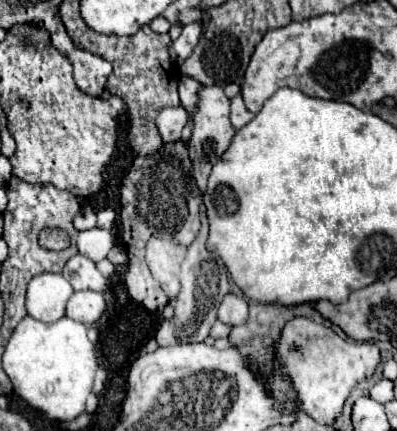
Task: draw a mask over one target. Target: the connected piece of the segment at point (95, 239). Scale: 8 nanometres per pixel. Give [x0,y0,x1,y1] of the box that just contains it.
[77,228,115,262]

